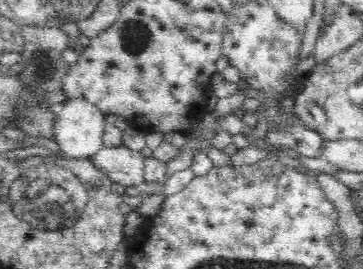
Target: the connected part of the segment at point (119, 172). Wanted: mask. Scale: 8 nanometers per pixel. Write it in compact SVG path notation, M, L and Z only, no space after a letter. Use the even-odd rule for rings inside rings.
M118 146L104 147L94 158L90 159L108 178L125 188L135 187L145 183L145 158L140 152Z

